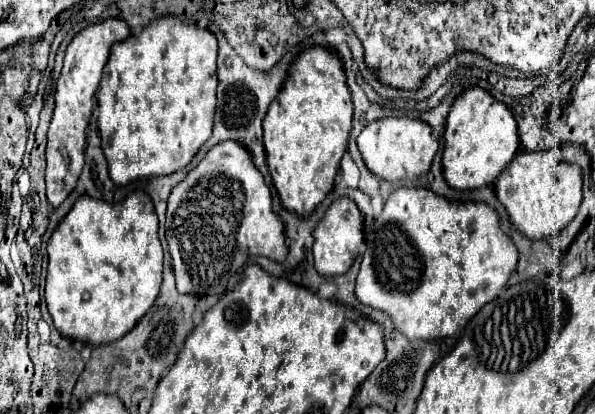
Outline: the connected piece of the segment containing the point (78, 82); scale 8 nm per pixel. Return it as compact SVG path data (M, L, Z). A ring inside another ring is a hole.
M106 19L102 23L82 29L68 45L62 75L56 81L56 107L52 123L48 129L48 147L46 147L46 195L52 207L58 207L76 187L78 175L84 167L84 147L86 147L86 127L94 109L96 89L102 77L102 69L108 61L110 47L116 41L124 41L130 35L130 29L120 19Z

